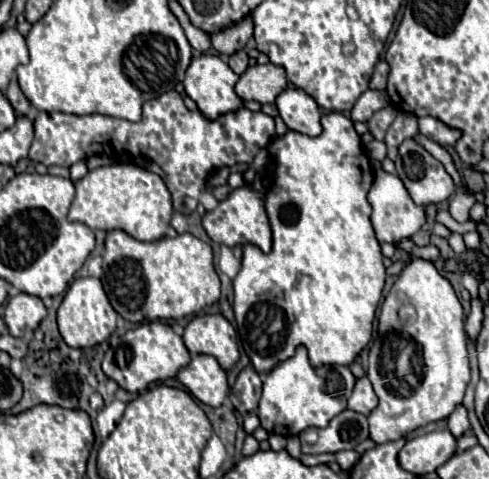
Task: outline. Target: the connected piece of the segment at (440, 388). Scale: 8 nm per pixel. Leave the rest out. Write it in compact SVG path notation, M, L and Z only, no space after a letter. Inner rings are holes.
M410 258L386 294L380 312L378 338L370 346L366 376L370 378L380 400L380 404L368 414L370 438L378 444L384 444L408 436L430 422L446 420L454 408L462 404L466 386L470 382L470 366L462 304L452 284L438 272L434 262L424 258ZM390 332L406 332L422 346L424 366L418 374L420 382L398 382L390 364L392 360L382 360L382 350L386 348L384 340Z

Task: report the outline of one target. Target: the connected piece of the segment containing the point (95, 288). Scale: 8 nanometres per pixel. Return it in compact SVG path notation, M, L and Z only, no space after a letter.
M76 278L58 308L58 328L70 348L90 348L104 342L116 330L116 320L118 314L108 304L98 278Z

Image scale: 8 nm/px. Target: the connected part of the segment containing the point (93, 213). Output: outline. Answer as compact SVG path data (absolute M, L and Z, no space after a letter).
M112 164L112 166L100 166L96 170L90 170L82 180L76 182L76 196L72 200L68 220L82 222L92 230L124 230L136 240L152 242L167 233L173 212L170 192L158 174L130 164Z

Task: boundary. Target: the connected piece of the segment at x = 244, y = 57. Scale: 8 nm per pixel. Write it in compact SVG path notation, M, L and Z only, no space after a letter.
M238 50L238 52L230 54L226 60L228 60L230 68L232 68L236 74L242 74L242 72L248 68L248 54L246 54L246 50Z

